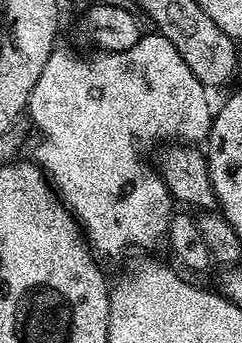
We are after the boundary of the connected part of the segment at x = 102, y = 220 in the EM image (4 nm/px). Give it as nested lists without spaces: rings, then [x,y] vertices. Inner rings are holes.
[[[156,33],[142,34],[141,39],[131,49],[122,51],[101,51],[93,53],[97,55],[76,55],[73,51],[61,51],[55,49],[47,57],[47,65],[43,65],[43,73],[39,73],[39,81],[35,81],[35,89],[31,89],[29,106],[27,108],[28,122],[41,127],[41,144],[37,147],[36,162],[42,171],[45,172],[50,183],[53,184],[60,200],[73,213],[74,219],[81,224],[81,230],[88,242],[91,244],[94,252],[102,251],[105,255],[117,255],[120,251],[125,251],[128,247],[153,247],[157,242],[164,240],[169,233],[169,218],[175,213],[175,200],[169,194],[167,185],[157,174],[154,164],[145,160],[145,155],[141,152],[141,143],[137,139],[165,139],[161,141],[197,141],[193,139],[204,140],[209,134],[209,127],[213,123],[215,114],[214,108],[209,108],[209,99],[207,89],[187,69],[187,61],[179,57],[179,49],[167,41],[167,37]]]

